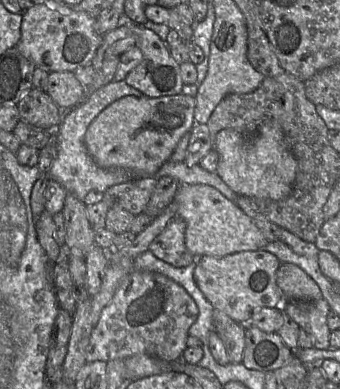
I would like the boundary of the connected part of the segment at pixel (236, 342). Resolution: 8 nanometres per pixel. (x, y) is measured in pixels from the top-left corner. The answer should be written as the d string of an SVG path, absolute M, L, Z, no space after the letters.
M220 310L213 311L214 331L223 341L231 363L242 363L246 326L234 321Z

